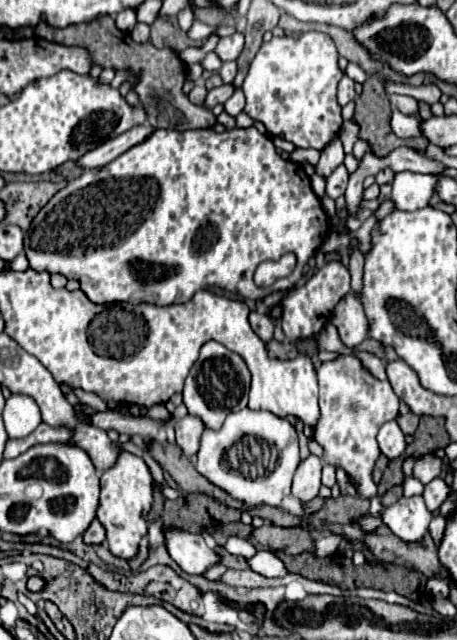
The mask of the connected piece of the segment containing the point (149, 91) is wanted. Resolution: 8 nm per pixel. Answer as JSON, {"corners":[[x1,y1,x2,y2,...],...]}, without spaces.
{"corners":[[114,18,106,20,94,20,94,24,76,24,70,28,50,28,46,24,38,24,34,30,40,38,64,44,64,46,80,46,94,56,94,64,102,68,130,68,130,72,140,74,140,82,136,84,136,92,140,96,140,104,146,108,148,114,148,124,154,128,176,128,176,130,194,130,194,128,214,128,216,126,216,116,212,110,190,104,188,96,182,94,182,86,186,80,186,66,182,68,182,62,176,58,176,54,170,48,154,48,152,42,136,44,130,34,120,32,114,26]]}

